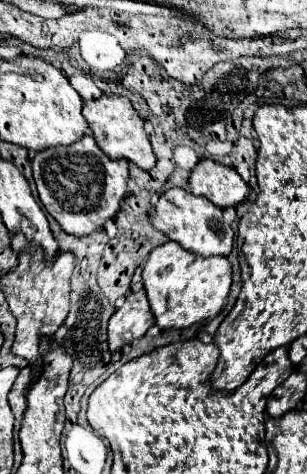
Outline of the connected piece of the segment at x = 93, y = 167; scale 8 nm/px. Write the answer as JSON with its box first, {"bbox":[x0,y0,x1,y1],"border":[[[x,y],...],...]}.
{"bbox":[33,137,129,237],"border":[[[83,137],[71,145],[57,145],[57,147],[39,151],[33,159],[33,177],[35,177],[35,185],[37,185],[43,207],[57,219],[61,229],[69,235],[83,237],[101,229],[107,219],[115,217],[115,213],[119,211],[119,201],[125,197],[129,169],[125,159],[109,159],[99,149],[93,137]]]}

